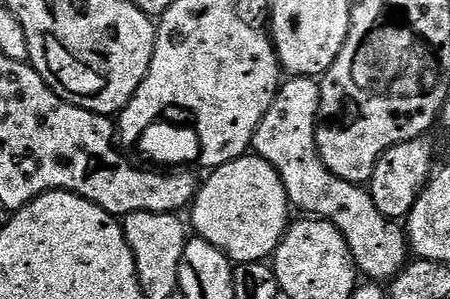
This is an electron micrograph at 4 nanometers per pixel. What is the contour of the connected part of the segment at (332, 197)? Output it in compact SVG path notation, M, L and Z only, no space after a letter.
M287 77L279 85L278 95L272 100L264 120L260 120L260 124L256 128L252 143L253 153L259 158L268 160L268 164L272 164L272 168L276 168L276 172L286 189L286 195L290 197L290 205L295 211L302 210L298 212L306 216L320 218L323 222L330 222L334 225L344 236L344 240L354 257L354 265L358 267L359 271L365 277L367 274L374 282L389 283L411 261L412 251L407 231L403 227L401 230L398 227L401 225L395 219L386 218L382 215L376 208L369 189L363 188L359 183L349 182L336 176L324 164L316 144L318 109L321 103L322 87L317 77Z

